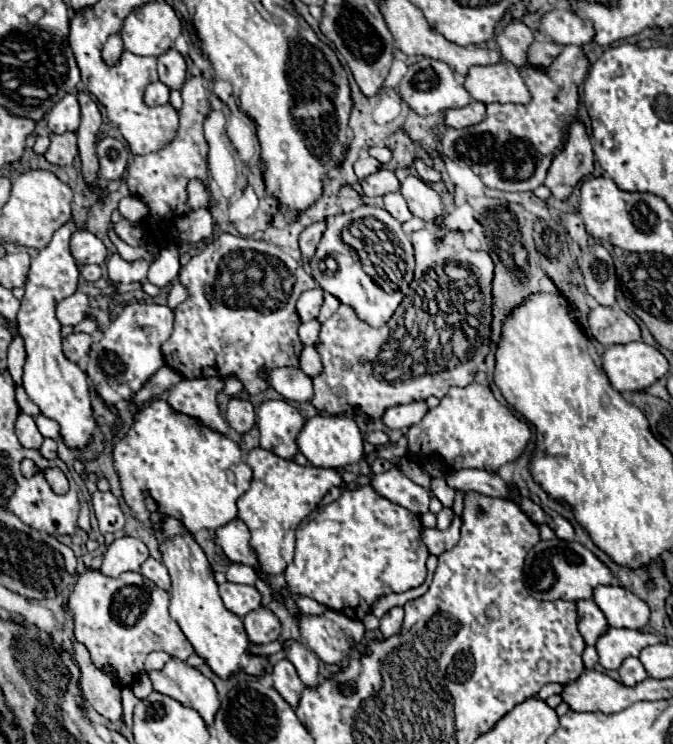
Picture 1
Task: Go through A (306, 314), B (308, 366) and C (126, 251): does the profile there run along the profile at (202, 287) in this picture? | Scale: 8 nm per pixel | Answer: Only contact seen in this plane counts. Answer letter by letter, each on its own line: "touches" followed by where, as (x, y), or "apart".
A: touches (296, 302)
B: touches (299, 355)
C: apart

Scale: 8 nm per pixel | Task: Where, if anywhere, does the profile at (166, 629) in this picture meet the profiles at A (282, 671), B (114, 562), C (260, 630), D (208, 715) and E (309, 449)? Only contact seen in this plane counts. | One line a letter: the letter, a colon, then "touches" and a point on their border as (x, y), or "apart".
A: apart
B: touches (118, 576)
C: apart
D: touches (177, 658)
E: apart

